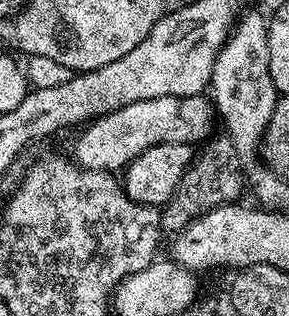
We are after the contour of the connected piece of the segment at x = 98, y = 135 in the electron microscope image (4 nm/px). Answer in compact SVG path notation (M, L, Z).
M163 95L155 99L143 99L139 103L127 103L115 111L94 117L80 130L77 142L73 145L72 160L82 169L94 169L100 173L113 173L124 170L147 147L163 143L183 143L196 146L214 136L215 110L208 96L176 97Z

